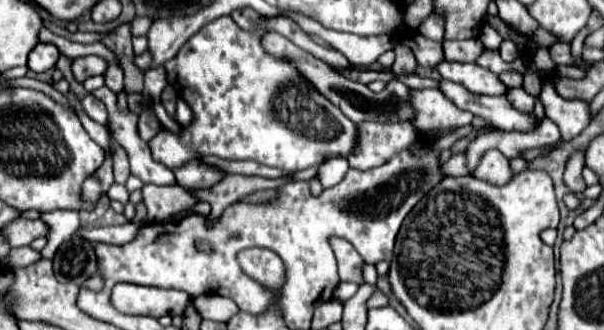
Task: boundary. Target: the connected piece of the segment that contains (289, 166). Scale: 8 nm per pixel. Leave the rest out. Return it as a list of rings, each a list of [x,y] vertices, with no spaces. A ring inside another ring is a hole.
[[[218,17],[208,25],[204,25],[196,35],[192,35],[174,59],[166,61],[164,67],[168,73],[168,83],[192,107],[194,119],[188,127],[182,129],[180,135],[162,129],[156,137],[148,141],[154,161],[164,163],[168,169],[174,169],[188,159],[196,159],[202,155],[216,155],[230,161],[252,159],[284,171],[302,171],[334,157],[348,157],[356,149],[358,127],[346,115],[342,115],[342,111],[336,105],[332,105],[322,95],[318,95],[316,89],[310,89],[310,85],[302,81],[302,77],[298,77],[294,65],[290,65],[288,61],[278,61],[268,53],[264,53],[260,39],[262,39],[260,33],[246,33],[238,29],[232,17]],[[290,85],[300,87],[308,103],[304,107],[304,111],[308,111],[308,117],[302,117],[302,129],[298,131],[290,129],[286,123],[280,121],[278,117],[280,109],[276,107],[276,97],[286,93]]]

